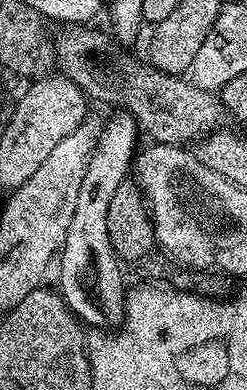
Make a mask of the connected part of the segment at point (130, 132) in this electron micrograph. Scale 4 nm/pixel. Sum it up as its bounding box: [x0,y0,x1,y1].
[59,110,139,329]

